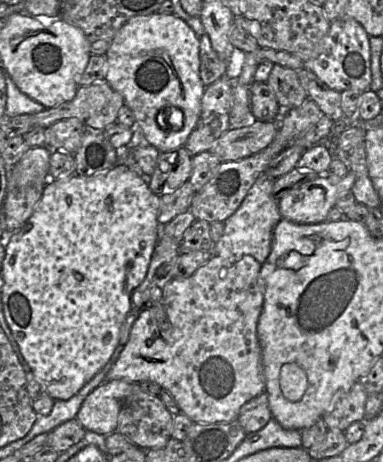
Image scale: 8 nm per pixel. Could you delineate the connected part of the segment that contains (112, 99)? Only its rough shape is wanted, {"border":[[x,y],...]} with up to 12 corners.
{"border":[[106,80],[78,88],[71,101],[33,115],[47,128],[69,118],[114,124],[124,98]]}

